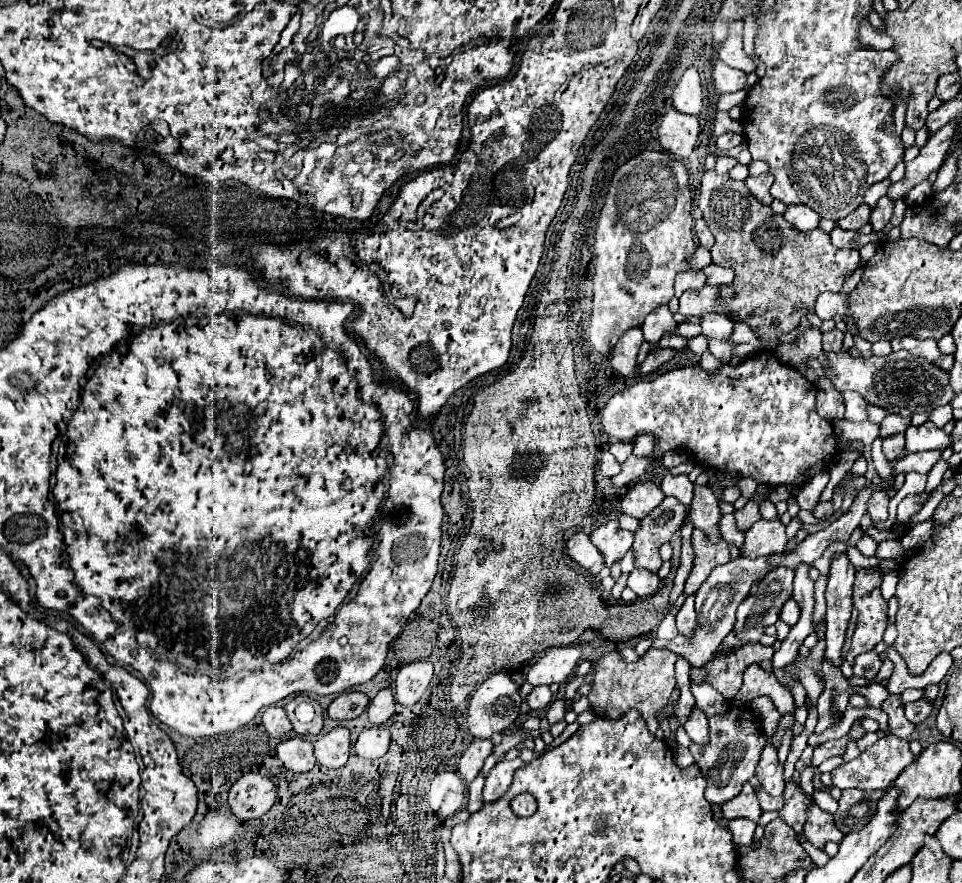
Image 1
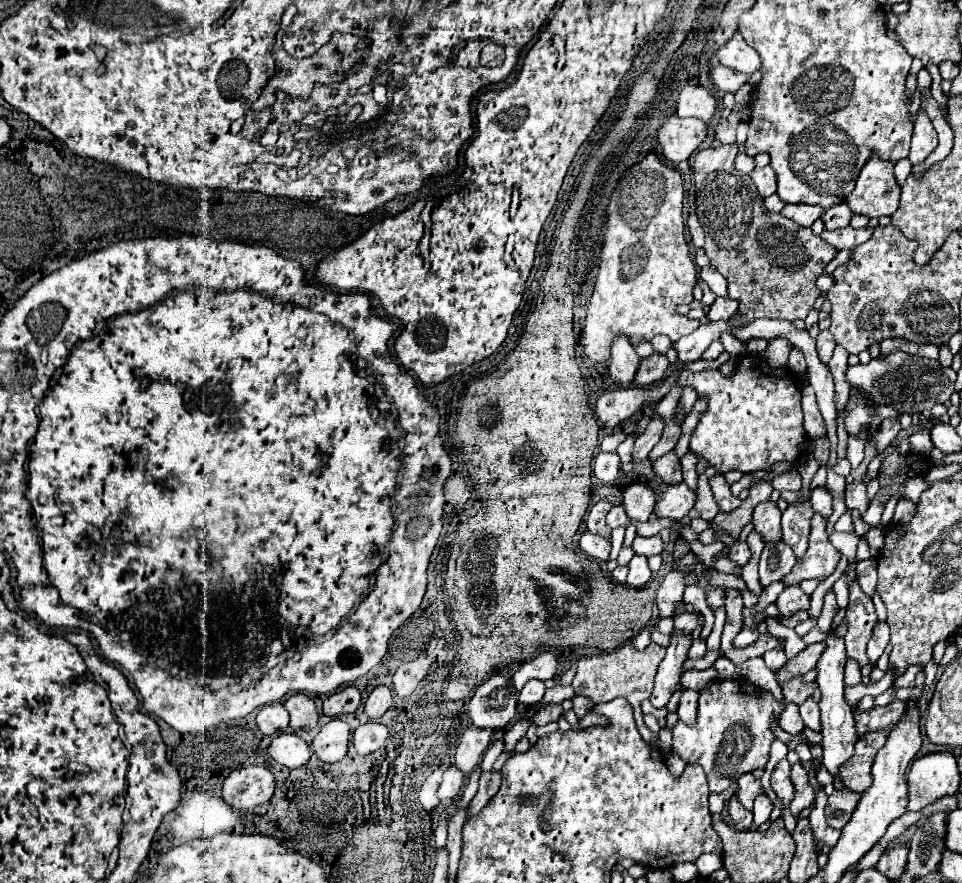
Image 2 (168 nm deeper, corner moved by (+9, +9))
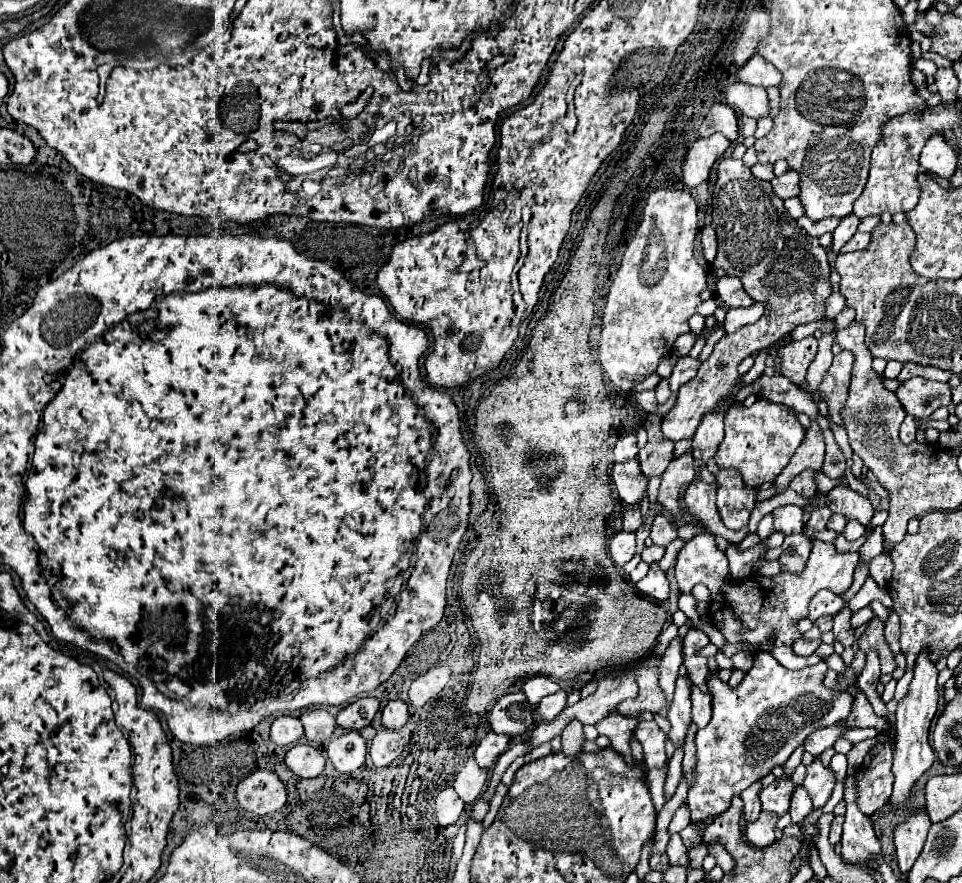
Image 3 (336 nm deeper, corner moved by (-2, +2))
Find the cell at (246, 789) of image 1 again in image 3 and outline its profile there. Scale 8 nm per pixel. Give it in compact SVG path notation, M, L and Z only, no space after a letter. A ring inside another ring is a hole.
M255 771L237 785L237 801L245 811L267 815L281 809L287 801L283 781L271 771Z

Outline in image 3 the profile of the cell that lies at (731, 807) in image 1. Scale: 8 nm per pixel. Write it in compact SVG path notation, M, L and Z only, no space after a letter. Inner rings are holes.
M779 779L777 785L769 785L759 793L763 811L773 811L779 817L789 811L789 799L795 789L795 783L791 779Z

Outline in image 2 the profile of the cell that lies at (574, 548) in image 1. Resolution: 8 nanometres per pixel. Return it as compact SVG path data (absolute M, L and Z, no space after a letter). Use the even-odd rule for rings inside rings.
M584 532L578 540L580 544L580 550L594 556L596 560L600 562L606 562L608 556L610 556L610 538L604 538L604 536L596 536L596 534L590 534L590 532Z

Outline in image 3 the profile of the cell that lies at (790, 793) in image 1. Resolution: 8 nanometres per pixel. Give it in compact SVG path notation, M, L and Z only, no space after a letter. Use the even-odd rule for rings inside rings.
M815 759L813 765L807 767L807 777L803 781L803 787L809 791L809 797L813 799L813 807L821 809L831 797L831 791L835 787L833 771L829 767L823 767L821 761Z

